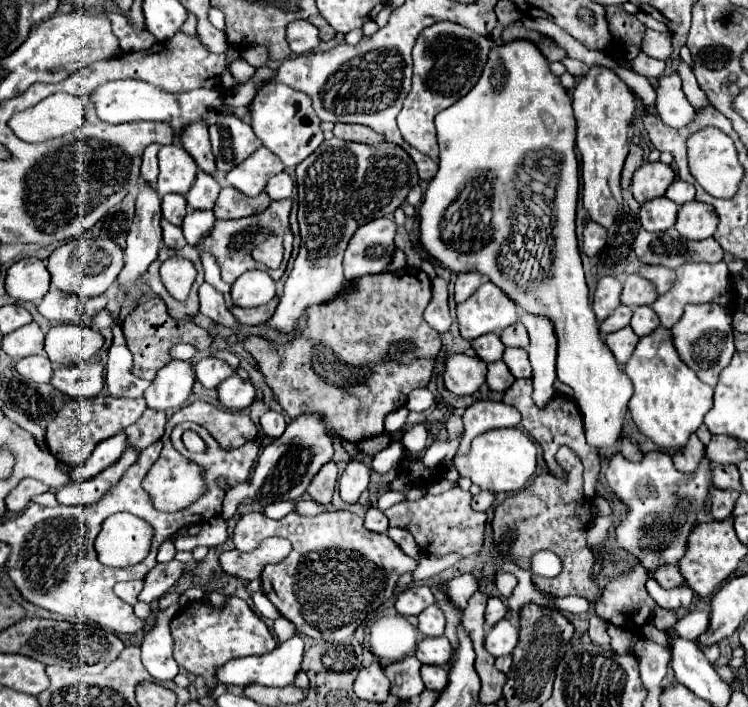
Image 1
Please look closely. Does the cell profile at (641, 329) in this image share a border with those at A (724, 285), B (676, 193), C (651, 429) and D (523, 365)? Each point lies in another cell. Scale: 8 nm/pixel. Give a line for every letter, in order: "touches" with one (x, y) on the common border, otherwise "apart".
A: touches (656, 313)
B: apart
C: touches (650, 333)
D: apart

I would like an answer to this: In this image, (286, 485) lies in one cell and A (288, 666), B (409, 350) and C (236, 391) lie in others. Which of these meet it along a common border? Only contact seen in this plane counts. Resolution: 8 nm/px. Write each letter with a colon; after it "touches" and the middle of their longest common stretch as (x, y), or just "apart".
A: apart
B: touches (320, 412)
C: apart

